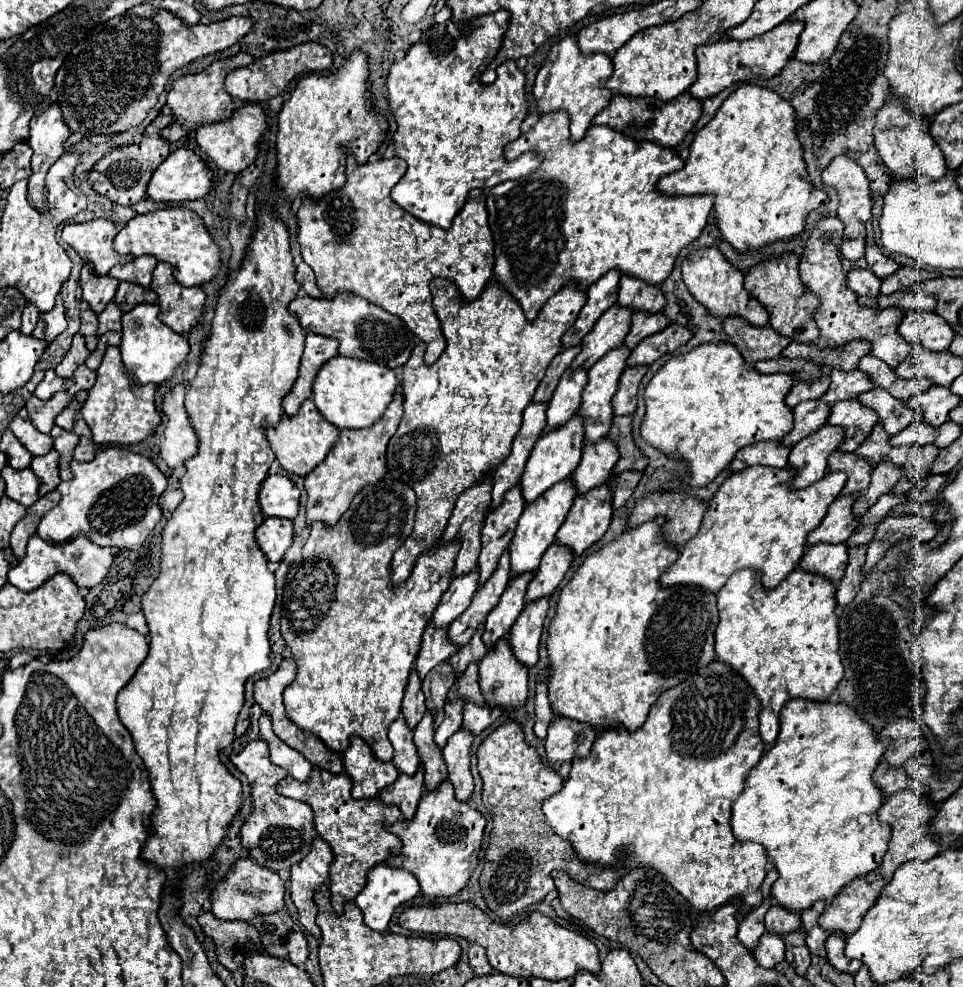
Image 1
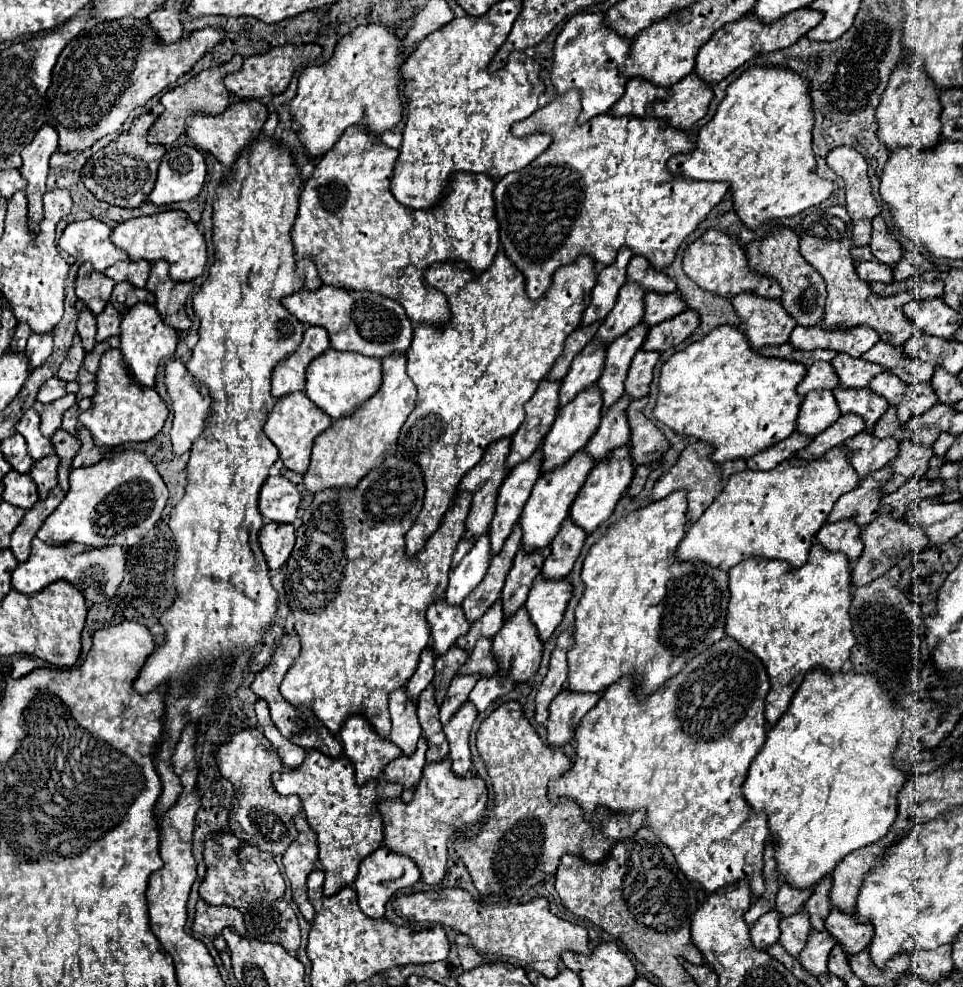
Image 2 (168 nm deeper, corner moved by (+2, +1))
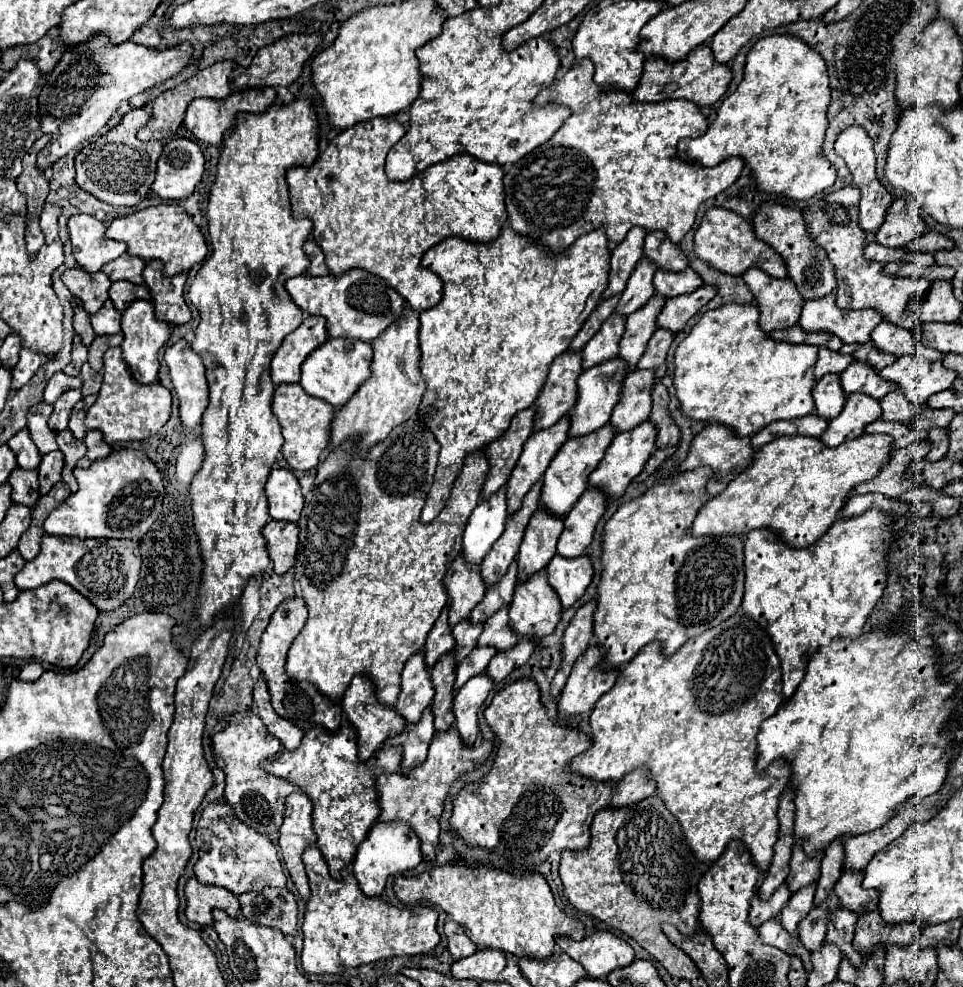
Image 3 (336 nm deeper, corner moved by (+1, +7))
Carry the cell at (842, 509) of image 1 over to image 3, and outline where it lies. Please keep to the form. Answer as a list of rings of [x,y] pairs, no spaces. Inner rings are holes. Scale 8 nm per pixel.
[[[918,439],[910,447],[890,453],[890,459],[888,463],[882,465],[880,473],[874,479],[854,487],[850,491],[850,497],[862,495],[862,493],[882,493],[888,499],[898,499],[902,493],[906,493],[918,483],[914,475],[908,475],[908,473],[910,473],[910,467],[922,461],[928,451],[930,451],[930,443],[926,439]]]

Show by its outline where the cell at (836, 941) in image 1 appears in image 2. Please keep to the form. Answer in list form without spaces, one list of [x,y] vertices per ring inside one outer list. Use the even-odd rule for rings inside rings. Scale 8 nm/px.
[[[831,907],[829,917],[825,919],[825,929],[843,945],[847,955],[859,953],[871,943],[873,927],[871,921],[859,921],[857,913],[841,913],[841,909]]]

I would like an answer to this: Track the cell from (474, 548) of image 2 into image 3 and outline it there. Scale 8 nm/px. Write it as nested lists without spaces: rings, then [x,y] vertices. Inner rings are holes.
[[[502,491],[490,499],[490,503],[478,503],[478,507],[472,511],[466,529],[464,529],[464,541],[462,541],[462,559],[476,567],[486,557],[486,551],[490,551],[492,543],[498,541],[498,537],[504,531],[506,523],[506,501],[502,499]]]

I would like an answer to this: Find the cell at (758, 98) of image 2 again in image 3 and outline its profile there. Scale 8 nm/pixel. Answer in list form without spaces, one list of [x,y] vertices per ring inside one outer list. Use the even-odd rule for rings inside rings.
[[[770,35],[770,37],[762,37],[754,47],[752,51],[746,55],[746,67],[744,67],[744,79],[740,81],[740,85],[736,87],[736,91],[724,99],[724,103],[720,105],[718,113],[716,113],[716,119],[708,125],[708,131],[698,137],[698,139],[690,139],[686,145],[686,155],[688,159],[704,165],[704,167],[716,167],[720,165],[722,161],[730,159],[730,157],[740,157],[744,161],[746,167],[750,167],[750,175],[756,183],[756,189],[762,191],[762,193],[782,193],[786,199],[792,199],[792,201],[806,201],[806,199],[812,199],[814,195],[826,191],[828,187],[834,185],[836,181],[836,169],[834,165],[822,155],[822,139],[824,139],[824,131],[828,127],[828,119],[826,119],[826,109],[828,109],[828,103],[830,103],[830,85],[828,85],[828,75],[826,75],[826,63],[824,59],[814,51],[810,49],[804,41],[796,39],[796,37],[784,37],[784,35]]]

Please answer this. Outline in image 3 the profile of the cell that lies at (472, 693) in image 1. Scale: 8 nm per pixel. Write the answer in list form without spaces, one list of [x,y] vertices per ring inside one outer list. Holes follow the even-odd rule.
[[[502,607],[484,623],[484,631],[478,637],[478,647],[494,647],[496,651],[508,651],[516,643],[518,639],[510,635],[508,627],[508,607]]]

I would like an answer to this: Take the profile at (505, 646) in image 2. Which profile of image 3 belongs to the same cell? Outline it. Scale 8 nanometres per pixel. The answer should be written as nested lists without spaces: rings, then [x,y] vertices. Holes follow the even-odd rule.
[[[538,571],[514,591],[508,611],[510,629],[518,637],[532,637],[534,641],[540,641],[554,633],[560,613],[558,595],[554,595],[546,583],[546,571]]]

